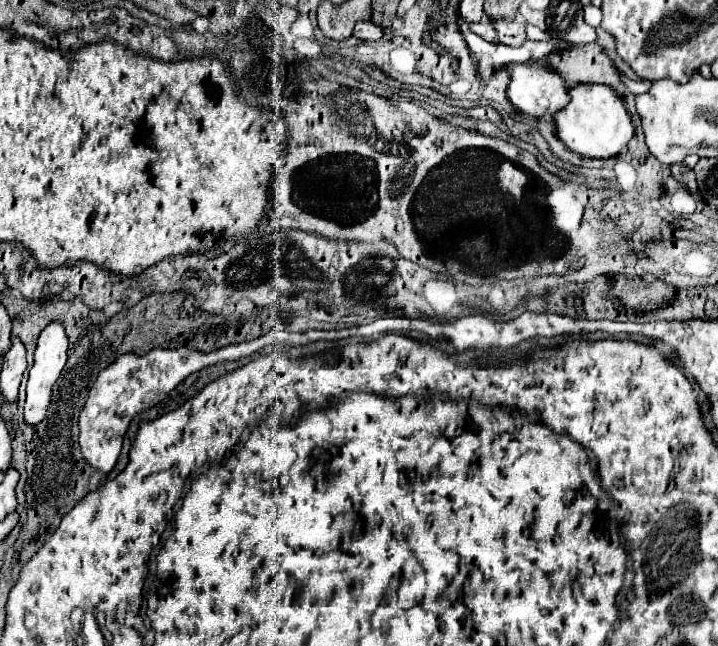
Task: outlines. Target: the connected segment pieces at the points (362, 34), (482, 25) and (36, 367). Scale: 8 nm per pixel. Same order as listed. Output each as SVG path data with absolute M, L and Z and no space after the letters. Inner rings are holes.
M357 22L353 36L357 40L379 40L383 36L383 30L379 26L375 26L373 22Z
M483 20L483 22L477 22L477 24L471 24L469 26L471 28L471 32L475 32L475 34L479 34L483 40L487 40L487 42L493 42L495 40L495 28L493 28L493 24L489 22L489 20Z
M51 322L39 334L37 350L35 350L35 364L29 370L27 400L25 400L25 422L27 424L39 424L45 418L47 406L51 402L51 388L57 382L65 362L67 362L67 334L65 334L65 328L63 328L61 322Z

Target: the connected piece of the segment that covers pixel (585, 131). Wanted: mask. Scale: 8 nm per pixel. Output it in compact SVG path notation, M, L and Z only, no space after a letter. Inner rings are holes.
M579 84L569 90L571 102L555 114L557 136L575 154L585 158L615 158L635 136L623 98L605 84Z

